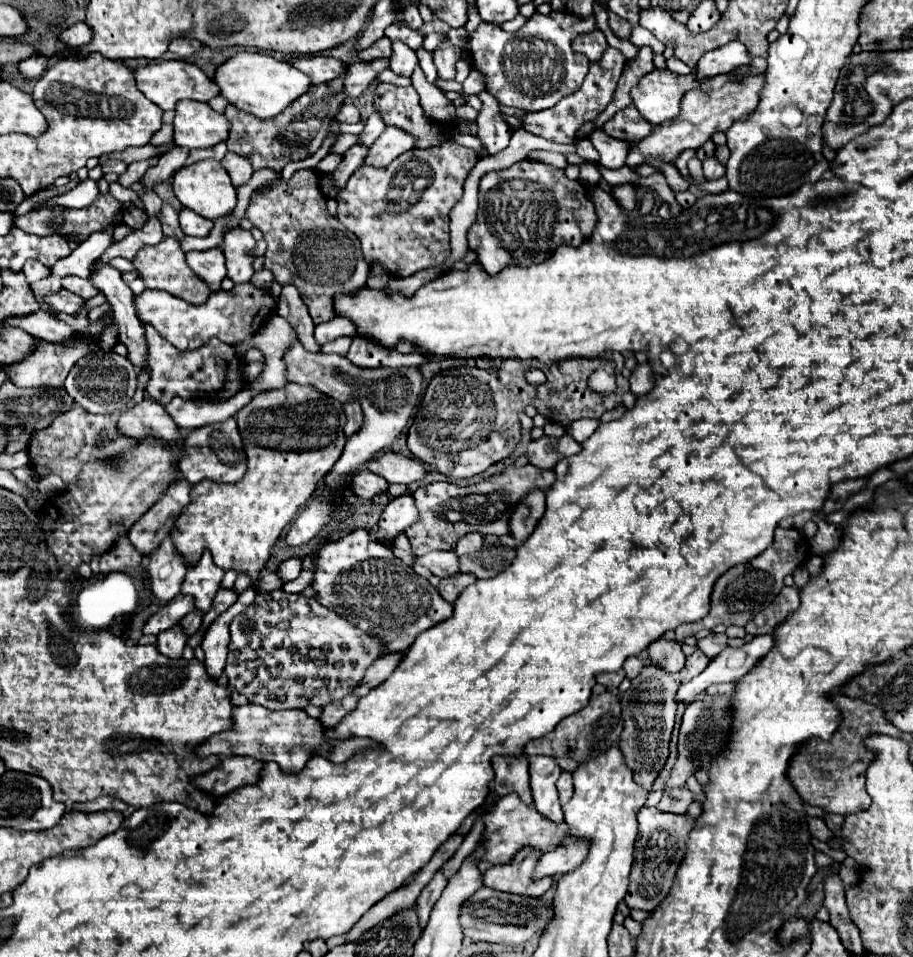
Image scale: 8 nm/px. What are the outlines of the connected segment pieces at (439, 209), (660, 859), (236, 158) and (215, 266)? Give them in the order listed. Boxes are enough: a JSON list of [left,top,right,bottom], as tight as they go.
[[337,140,477,276],[625,806,695,912],[221,152,253,188],[187,246,227,290]]

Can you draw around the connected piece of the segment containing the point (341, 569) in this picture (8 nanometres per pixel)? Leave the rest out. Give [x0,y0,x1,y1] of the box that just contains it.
[311,528,453,654]

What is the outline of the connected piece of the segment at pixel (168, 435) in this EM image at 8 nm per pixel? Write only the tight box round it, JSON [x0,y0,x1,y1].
[121,400,181,442]

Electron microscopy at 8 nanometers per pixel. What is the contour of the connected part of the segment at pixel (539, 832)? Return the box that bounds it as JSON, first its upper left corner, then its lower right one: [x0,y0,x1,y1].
[483,792,569,864]

